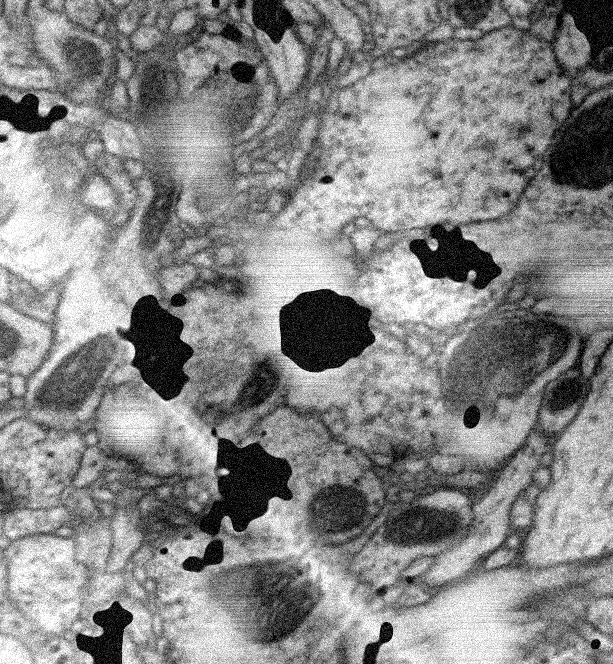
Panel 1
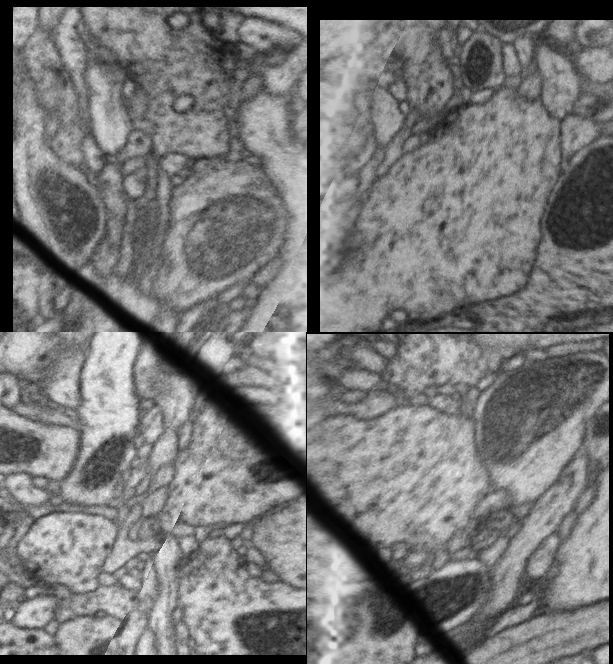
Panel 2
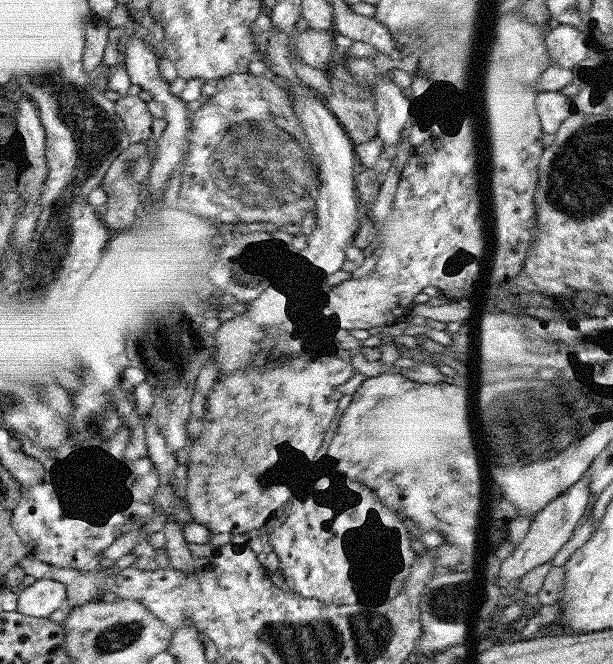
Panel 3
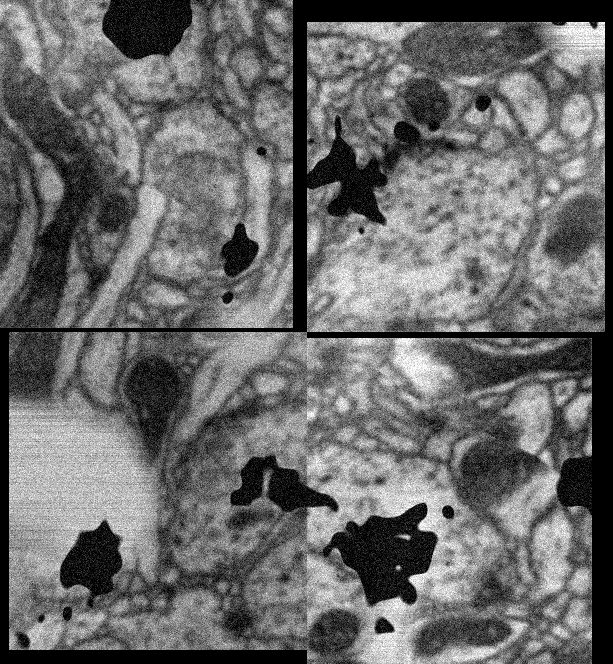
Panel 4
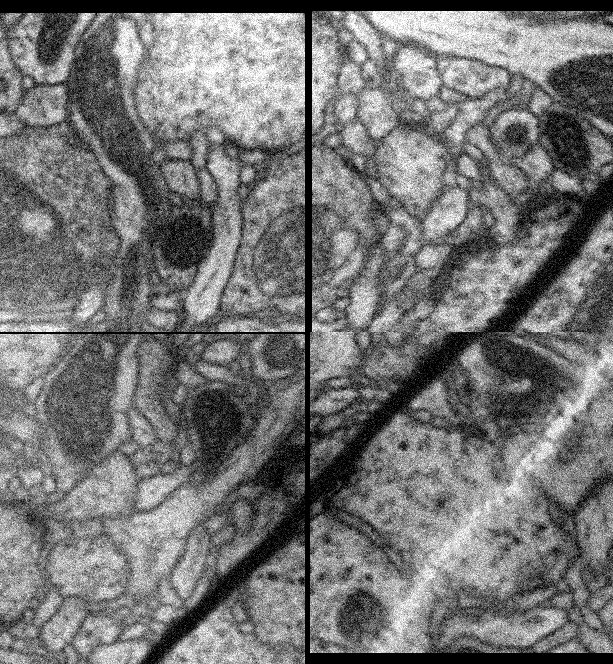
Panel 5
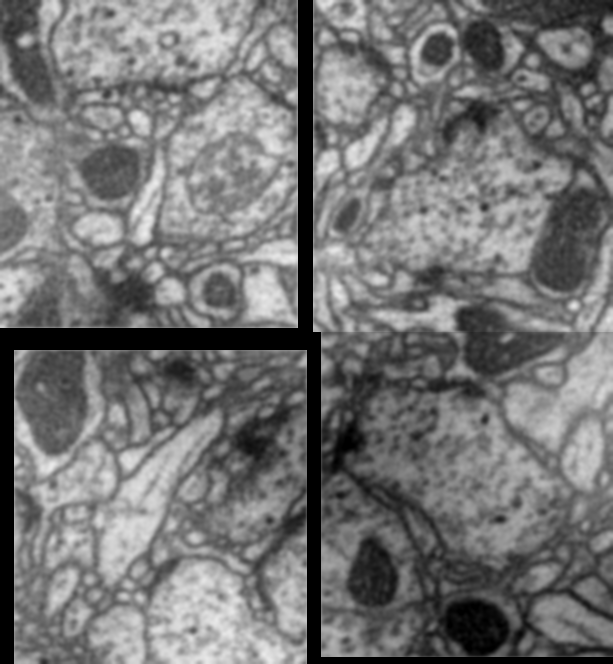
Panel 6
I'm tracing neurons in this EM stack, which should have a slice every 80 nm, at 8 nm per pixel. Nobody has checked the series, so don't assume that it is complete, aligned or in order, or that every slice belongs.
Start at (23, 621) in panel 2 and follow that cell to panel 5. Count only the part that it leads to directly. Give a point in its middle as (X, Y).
(60, 632)

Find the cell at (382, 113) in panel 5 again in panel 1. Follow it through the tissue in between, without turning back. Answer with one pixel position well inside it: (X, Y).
(293, 2)

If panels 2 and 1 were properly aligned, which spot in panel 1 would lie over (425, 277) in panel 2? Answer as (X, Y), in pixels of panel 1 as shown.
(396, 192)

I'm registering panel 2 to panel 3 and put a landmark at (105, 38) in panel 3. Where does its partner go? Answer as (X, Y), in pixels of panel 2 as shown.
(72, 95)

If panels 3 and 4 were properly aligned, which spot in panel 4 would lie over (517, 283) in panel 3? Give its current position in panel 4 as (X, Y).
(484, 324)

